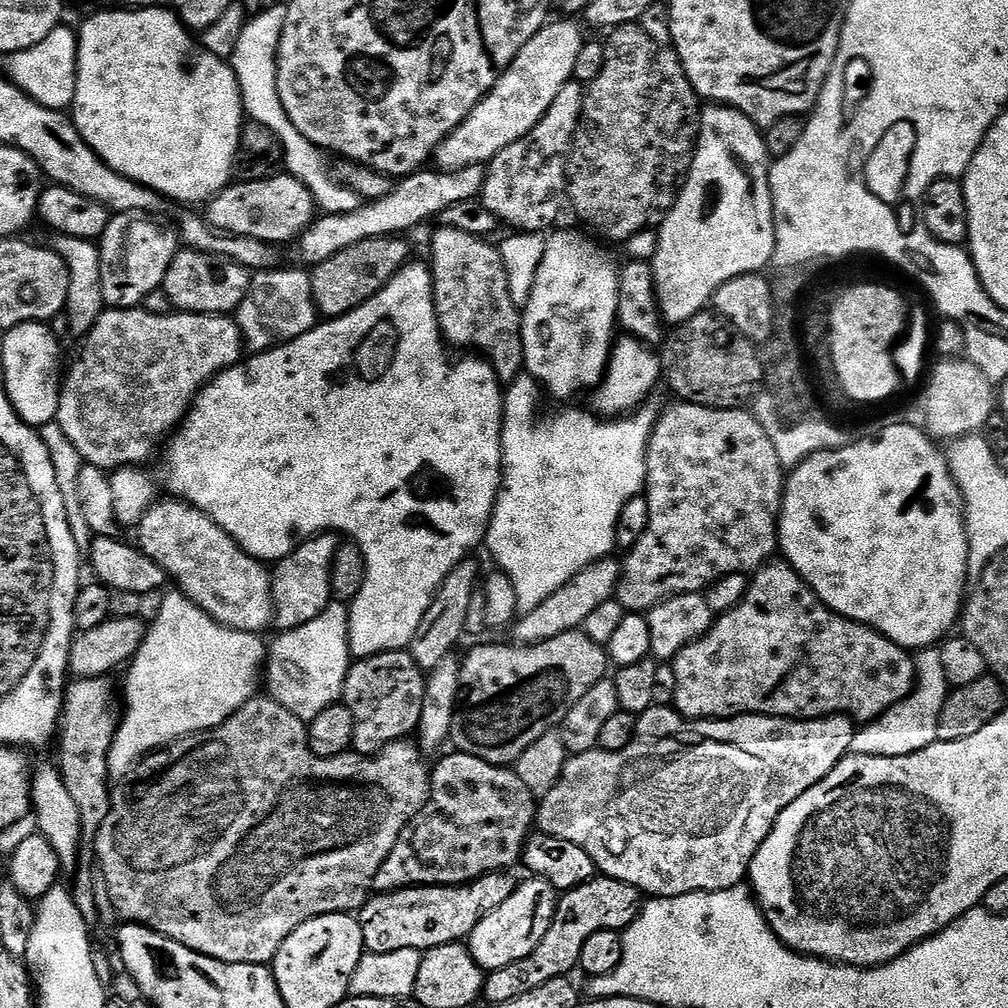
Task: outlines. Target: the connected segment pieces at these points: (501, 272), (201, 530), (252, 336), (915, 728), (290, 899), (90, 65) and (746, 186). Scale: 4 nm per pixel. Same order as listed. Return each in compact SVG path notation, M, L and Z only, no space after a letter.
M437 227L437 232L432 236L432 260L430 259L430 267L432 269L432 293L434 294L434 306L436 307L436 315L440 321L440 335L453 349L456 348L477 348L479 355L491 364L492 369L496 371L496 377L502 382L511 382L511 380L519 376L525 371L524 366L524 343L522 342L522 319L521 309L514 306L514 298L510 298L510 282L506 278L506 262L502 262L502 254L499 247L495 243L490 243L485 237L475 236L463 230L454 228Z
M179 498L167 499L161 499L153 504L147 514L140 519L138 525L140 551L146 554L146 558L158 562L165 577L169 581L176 580L175 587L218 623L234 630L257 634L264 634L268 627L271 629L276 619L276 607L272 597L272 578L269 569L248 552L243 552L238 542L230 538L230 534L226 534L226 530L222 530L222 526L218 526L205 512L192 504L185 504Z
M277 266L265 272L252 273L250 290L236 308L234 319L249 353L269 352L280 344L302 338L302 334L315 328L318 323L311 275L300 266L284 267Z
M935 647L915 653L916 687L902 702L898 702L886 714L857 727L852 743L852 752L857 756L905 756L914 754L926 746L935 744L938 734L938 718L946 702L950 685L946 670L942 670L942 658Z
M267 694L257 695L255 698L244 703L229 720L222 722L217 728L211 728L205 732L196 732L192 736L186 736L182 740L177 740L167 745L166 750L157 750L145 756L144 759L132 769L132 773L130 773L128 779L123 781L123 783L113 791L110 814L106 814L106 822L102 822L100 833L96 835L96 859L98 861L99 871L102 873L103 887L104 884L108 887L108 896L112 899L112 904L116 907L117 914L125 916L123 918L125 921L144 924L148 928L154 929L158 934L162 934L166 938L170 938L174 942L186 946L198 954L209 956L215 960L221 960L227 964L271 965L272 959L276 957L278 950L282 946L282 942L286 942L286 938L290 938L290 934L294 934L294 930L298 930L298 926L310 922L313 916L325 916L326 914L334 914L335 912L347 912L352 914L368 903L370 893L373 891L372 883L378 874L378 870L382 866L382 862L386 862L390 850L394 850L394 846L398 842L398 838L402 834L402 830L405 826L424 809L425 804L427 804L430 799L430 764L427 764L423 759L427 760L422 755L419 747L408 740L399 740L390 746L386 746L377 754L377 756L357 756L355 751L349 750L334 758L318 758L318 754L314 754L314 750L310 750L308 729L305 721L299 720L294 714L290 714L290 710L286 710L286 706L282 706L279 702L272 699L271 696Z
M153 6L135 10L107 10L108 12L100 12L97 16L88 16L83 21L78 29L77 92L74 94L74 100L70 107L70 119L82 134L85 142L111 168L118 170L118 174L122 174L142 186L154 189L169 201L181 200L182 203L188 204L184 206L196 206L192 204L200 203L203 205L213 196L217 196L223 188L227 188L229 184L233 183L234 169L238 164L240 150L240 131L243 130L246 123L243 99L240 96L239 82L232 71L231 63L227 59L220 59L205 51L204 45L198 42L197 37L189 29L185 28L175 11L165 8Z
M709 103L700 114L700 136L696 140L692 169L684 177L676 205L668 211L664 223L659 225L660 249L650 261L656 283L656 301L665 325L684 324L694 318L694 314L705 311L711 305L712 296L723 284L730 282L730 278L751 272L763 273L764 267L773 263L776 227L769 171L765 133L738 109Z

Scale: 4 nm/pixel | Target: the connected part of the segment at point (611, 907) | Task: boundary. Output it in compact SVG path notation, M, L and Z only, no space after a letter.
M603 874L563 893L556 905L554 922L550 922L550 930L546 930L546 938L542 938L542 942L538 942L538 946L526 958L487 973L483 999L489 1000L492 1006L498 1002L510 1002L514 998L522 998L522 994L530 994L530 990L538 990L538 986L543 986L545 982L568 976L572 971L575 973L582 946L586 946L586 938L590 938L590 934L598 934L598 930L623 933L625 928L632 925L634 918L638 918L644 901L645 897L634 886Z

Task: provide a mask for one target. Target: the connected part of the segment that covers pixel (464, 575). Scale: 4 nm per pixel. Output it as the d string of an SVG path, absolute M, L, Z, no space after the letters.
M475 559L464 560L442 582L442 586L436 591L436 597L430 602L430 610L426 610L426 618L422 618L422 626L418 626L418 634L414 634L410 645L410 651L414 662L426 674L442 662L442 658L453 655L456 643L466 636L464 627L466 626L466 614L470 610L470 598L478 590L478 585L482 580L482 571L475 564Z

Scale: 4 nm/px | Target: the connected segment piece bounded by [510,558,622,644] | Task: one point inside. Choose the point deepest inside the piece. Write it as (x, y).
(566, 610)

